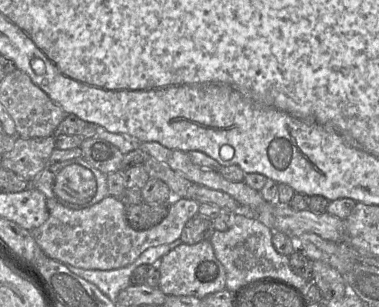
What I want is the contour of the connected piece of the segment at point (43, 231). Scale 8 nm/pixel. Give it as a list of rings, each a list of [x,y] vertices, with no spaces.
[[[108,195],[100,202],[83,210],[67,209],[56,202],[56,199],[46,200],[48,219],[39,227],[30,231],[43,253],[62,264],[69,264],[86,270],[113,270],[123,268],[133,263],[145,250],[159,245],[173,243],[179,240],[186,223],[199,214],[199,203],[186,198],[173,198],[169,202],[166,218],[158,225],[142,231],[132,229],[125,218],[125,205],[116,197]]]

